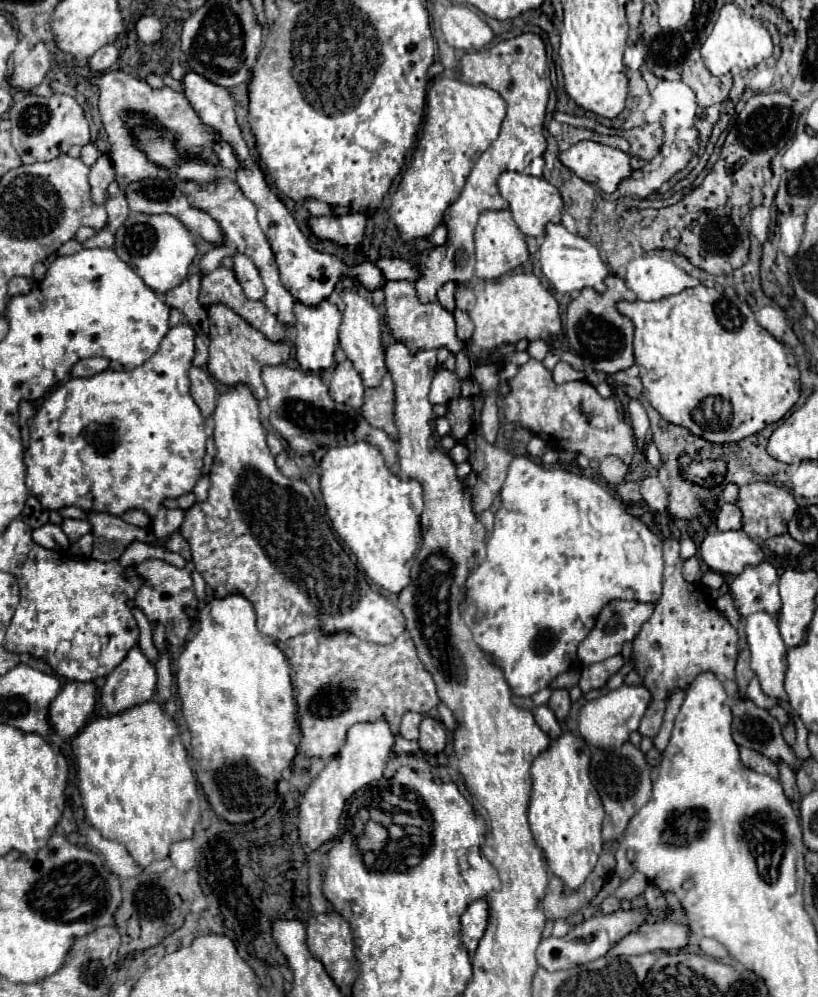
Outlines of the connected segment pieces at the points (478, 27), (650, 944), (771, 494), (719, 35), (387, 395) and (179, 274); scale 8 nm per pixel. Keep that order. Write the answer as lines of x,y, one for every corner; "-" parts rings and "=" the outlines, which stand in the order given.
448,6
440,22
446,42
456,50
482,50
494,40
490,26
466,6
=
654,922
642,924
638,930
630,932
622,940
618,940
608,956
630,956
630,954
646,954
654,950
680,950
690,944
692,932
684,924
674,922
=
752,482
740,486
736,506
742,510
742,530
756,540
756,532
778,536
788,532
788,522
798,504
794,496
770,482
=
724,4
722,10
718,10
718,19
714,24
712,34
706,38
706,42
700,47
702,58
710,74
714,76
724,76
732,68
742,68
750,70
758,66
762,60
772,56
772,40
770,34
764,26
758,26
752,22
750,16
746,16
738,6
734,4
=
390,374
382,378
380,388
366,390
360,412
368,422
372,422
372,426
384,430
392,440
398,438
398,430
394,426
394,384
=
130,212
116,232
116,254
136,270
136,274
158,294
166,294
188,278
190,264
196,258
196,244
186,226
170,214
138,214

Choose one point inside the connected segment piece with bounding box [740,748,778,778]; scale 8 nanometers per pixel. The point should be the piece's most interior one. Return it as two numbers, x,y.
751,758

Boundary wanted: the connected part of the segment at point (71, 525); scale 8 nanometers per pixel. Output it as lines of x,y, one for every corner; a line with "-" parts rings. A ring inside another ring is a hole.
64,520
62,522
62,530
70,538
70,542
78,542
80,536
90,532
90,526
88,526
86,520

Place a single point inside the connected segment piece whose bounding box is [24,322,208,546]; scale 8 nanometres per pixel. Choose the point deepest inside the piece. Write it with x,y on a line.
116,441

